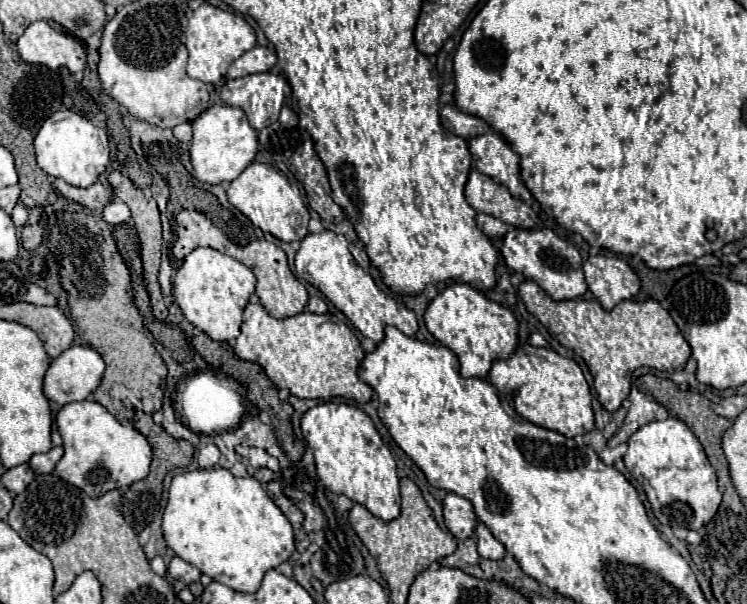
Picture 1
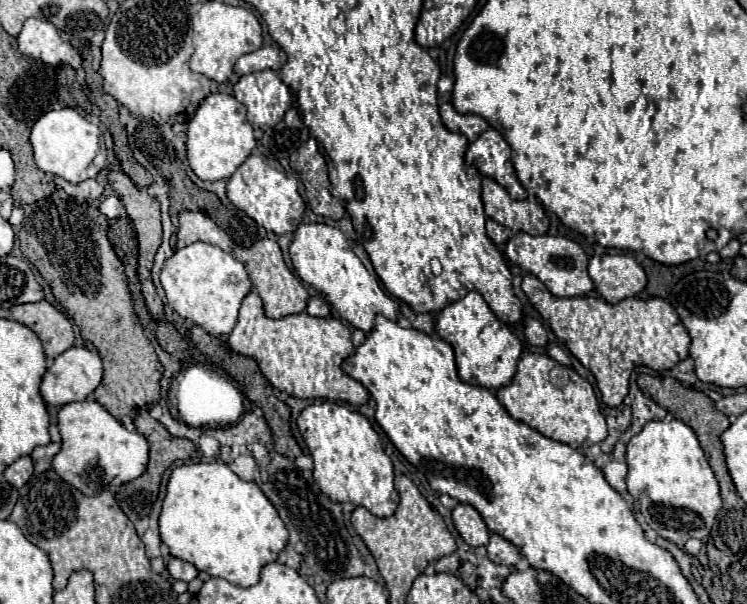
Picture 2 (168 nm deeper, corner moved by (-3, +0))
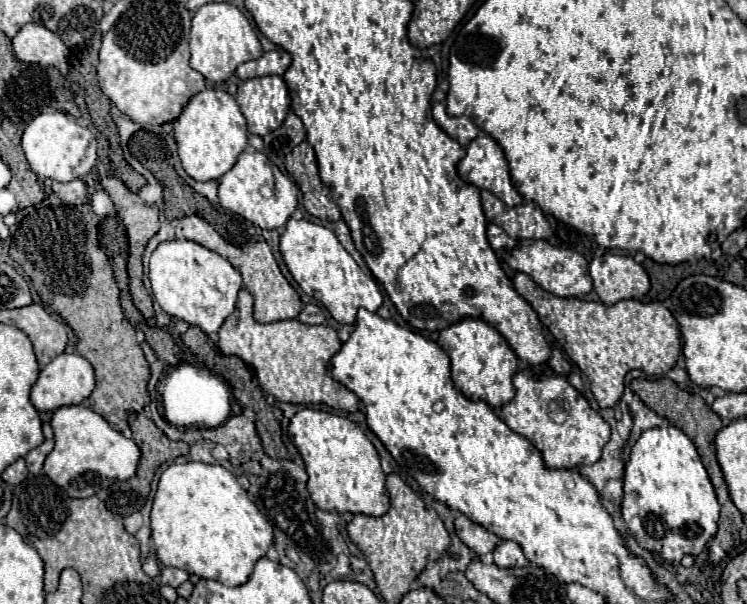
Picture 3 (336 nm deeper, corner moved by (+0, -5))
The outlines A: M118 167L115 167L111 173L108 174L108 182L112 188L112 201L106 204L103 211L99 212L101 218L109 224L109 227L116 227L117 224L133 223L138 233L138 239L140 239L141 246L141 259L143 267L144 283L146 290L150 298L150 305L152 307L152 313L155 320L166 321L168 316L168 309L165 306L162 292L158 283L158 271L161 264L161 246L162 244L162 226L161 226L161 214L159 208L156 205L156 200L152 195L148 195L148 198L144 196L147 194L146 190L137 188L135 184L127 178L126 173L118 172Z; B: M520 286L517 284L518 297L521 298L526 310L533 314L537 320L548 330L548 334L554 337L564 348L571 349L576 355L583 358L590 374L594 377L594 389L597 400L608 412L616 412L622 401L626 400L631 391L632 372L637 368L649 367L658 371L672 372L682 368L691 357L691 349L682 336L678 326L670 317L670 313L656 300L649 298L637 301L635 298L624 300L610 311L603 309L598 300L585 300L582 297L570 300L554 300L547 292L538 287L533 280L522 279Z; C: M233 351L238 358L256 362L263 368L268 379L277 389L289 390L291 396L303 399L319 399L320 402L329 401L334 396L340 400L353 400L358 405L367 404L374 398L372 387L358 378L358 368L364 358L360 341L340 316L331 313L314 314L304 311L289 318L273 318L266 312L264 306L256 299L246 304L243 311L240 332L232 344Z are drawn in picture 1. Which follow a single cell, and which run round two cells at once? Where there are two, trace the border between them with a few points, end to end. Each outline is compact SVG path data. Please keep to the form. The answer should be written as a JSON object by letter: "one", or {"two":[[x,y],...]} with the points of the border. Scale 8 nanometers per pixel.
{"A":{"two":[[112,196],[119,197],[127,205],[132,221]]},"B":"one","C":"one"}

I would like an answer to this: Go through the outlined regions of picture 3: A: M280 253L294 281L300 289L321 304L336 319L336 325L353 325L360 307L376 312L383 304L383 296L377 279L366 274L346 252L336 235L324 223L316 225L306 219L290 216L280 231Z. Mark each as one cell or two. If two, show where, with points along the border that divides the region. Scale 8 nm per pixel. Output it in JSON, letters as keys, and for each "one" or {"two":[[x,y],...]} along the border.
{"A":"one"}

